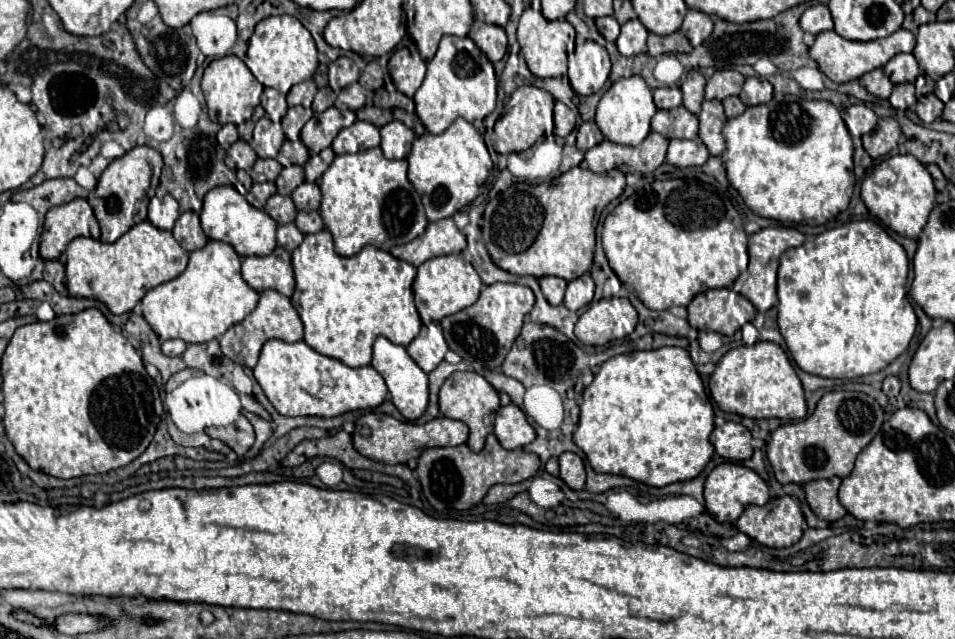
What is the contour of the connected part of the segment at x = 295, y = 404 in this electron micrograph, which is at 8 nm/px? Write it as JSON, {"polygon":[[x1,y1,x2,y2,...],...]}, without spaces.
{"polygon":[[267,340,257,366,253,368,255,380,261,384,265,396,275,406,275,410,283,416,339,416,353,410,367,410,377,408,387,398,387,386,381,374,373,366,363,368,349,368,343,362,323,356,309,348,305,342,283,342,283,340]]}

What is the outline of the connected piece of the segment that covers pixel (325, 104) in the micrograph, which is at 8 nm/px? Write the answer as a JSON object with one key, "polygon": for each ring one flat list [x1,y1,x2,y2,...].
{"polygon":[[327,86,327,88,321,88,317,94,315,94,315,100,313,100,313,112,323,112,327,110,331,104,335,102,335,92]]}

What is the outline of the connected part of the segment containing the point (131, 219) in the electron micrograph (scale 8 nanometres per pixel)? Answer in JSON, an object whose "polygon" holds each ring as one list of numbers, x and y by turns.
{"polygon":[[135,146,125,156,113,160,105,168,105,172,99,178,97,188,89,194,91,208,99,220,99,226,101,226,101,240,103,242,115,242,131,226,147,220,147,204,149,204,147,188,151,184,151,174,153,174,151,156,153,156,153,148]]}

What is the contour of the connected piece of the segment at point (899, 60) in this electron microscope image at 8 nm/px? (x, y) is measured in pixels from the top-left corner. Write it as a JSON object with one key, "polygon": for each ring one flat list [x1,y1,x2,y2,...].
{"polygon":[[897,54,883,66,883,70,893,84,915,82,915,78,919,76,919,66,913,54]]}

